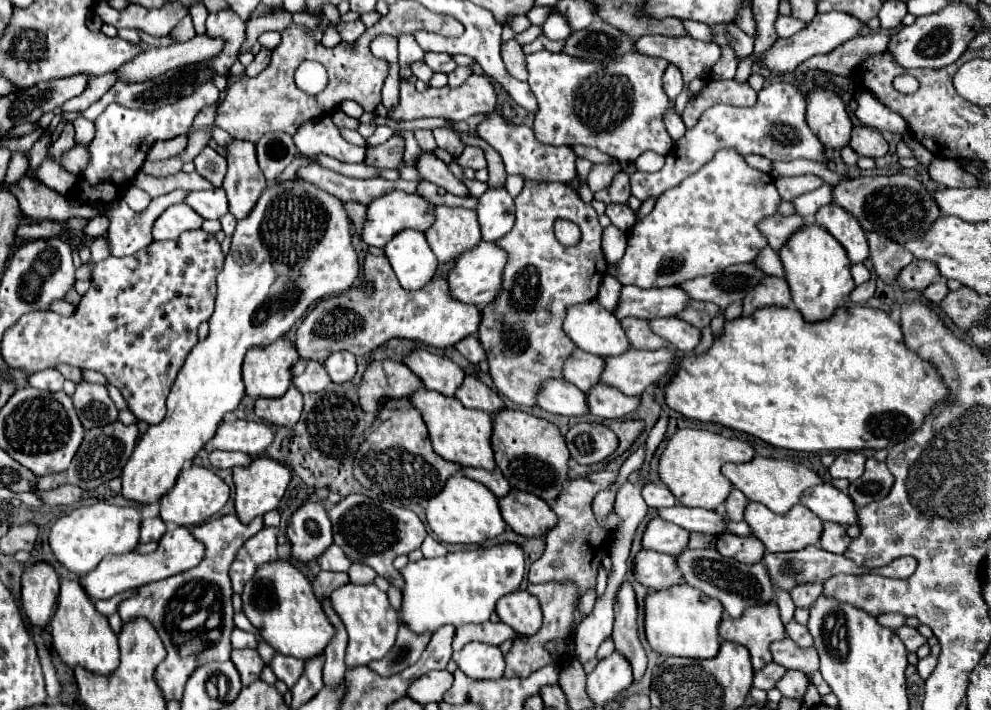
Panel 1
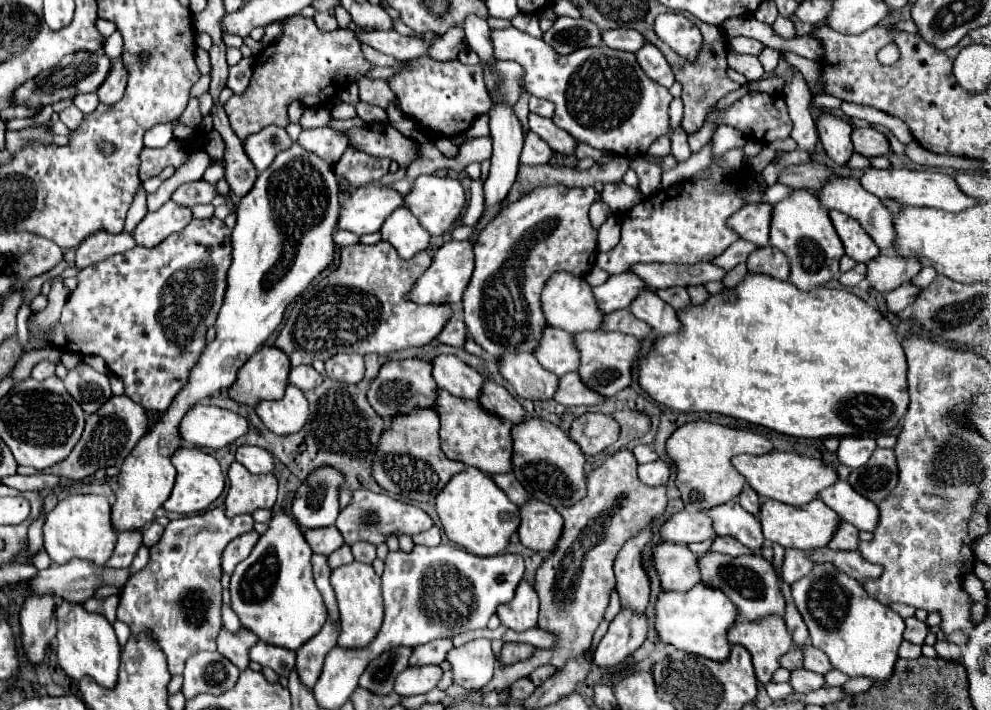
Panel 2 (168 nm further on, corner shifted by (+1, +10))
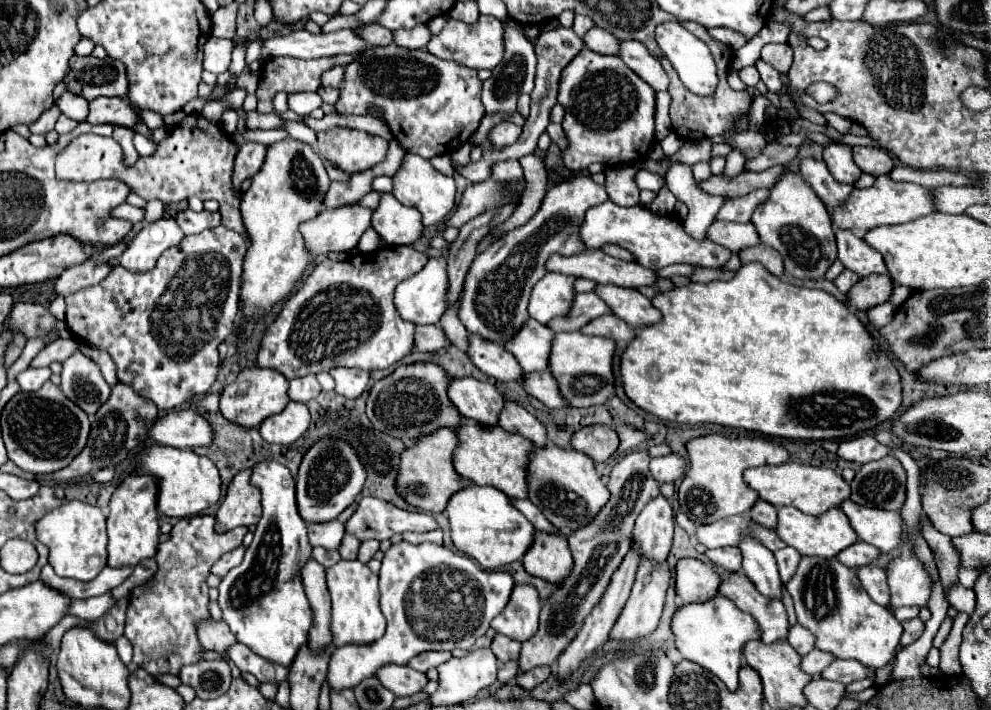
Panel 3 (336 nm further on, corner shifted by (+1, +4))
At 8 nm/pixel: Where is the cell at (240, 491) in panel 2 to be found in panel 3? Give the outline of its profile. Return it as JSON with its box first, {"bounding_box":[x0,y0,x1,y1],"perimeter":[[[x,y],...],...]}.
{"bounding_box":[215,470,261,532],"perimeter":[[[251,470],[239,472],[225,494],[215,516],[215,530],[227,532],[237,526],[253,526],[261,518],[261,492],[249,484]]]}

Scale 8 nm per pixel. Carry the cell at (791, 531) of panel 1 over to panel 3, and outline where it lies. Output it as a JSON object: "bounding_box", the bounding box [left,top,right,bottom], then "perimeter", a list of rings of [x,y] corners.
{"bounding_box":[775,506,857,558],"perimeter":[[[783,506],[783,508],[777,510],[777,528],[775,528],[775,532],[787,546],[793,546],[801,556],[833,558],[843,548],[857,542],[857,534],[853,532],[847,516],[841,514],[839,508],[827,510],[825,514],[819,514],[819,516],[809,516],[809,514],[799,512],[793,506]]]}

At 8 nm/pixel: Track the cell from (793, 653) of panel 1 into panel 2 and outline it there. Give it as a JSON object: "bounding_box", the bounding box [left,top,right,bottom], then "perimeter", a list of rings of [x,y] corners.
{"bounding_box":[803,644,833,674],"perimeter":[[[805,644],[803,650],[805,650],[805,658],[803,660],[805,660],[805,668],[807,670],[813,670],[813,672],[819,672],[819,674],[827,674],[825,668],[833,668],[829,658],[825,658],[825,654],[821,654],[821,650],[813,648],[811,644]]]}

